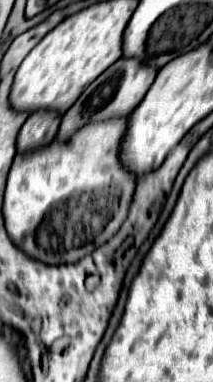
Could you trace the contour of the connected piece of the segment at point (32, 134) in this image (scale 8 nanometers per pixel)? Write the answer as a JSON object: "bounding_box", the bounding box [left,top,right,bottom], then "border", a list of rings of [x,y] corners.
{"bounding_box":[17,110,61,152],"border":[[[47,110],[47,112],[33,112],[25,124],[21,126],[19,138],[17,138],[17,152],[27,152],[31,148],[49,144],[61,124],[61,114]]]}

